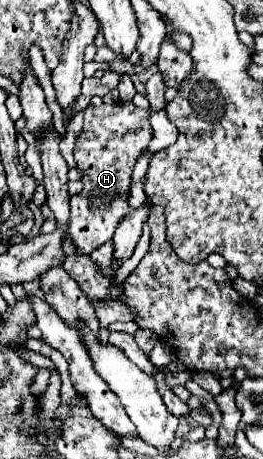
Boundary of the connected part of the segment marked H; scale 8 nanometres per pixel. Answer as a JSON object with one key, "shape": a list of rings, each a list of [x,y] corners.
{"shape":[[[115,102],[85,108],[85,126],[75,142],[75,162],[83,170],[83,192],[71,196],[69,236],[79,252],[89,254],[113,238],[117,224],[129,212],[131,174],[145,144],[153,140],[149,126],[149,110],[137,108],[131,102]]]}

